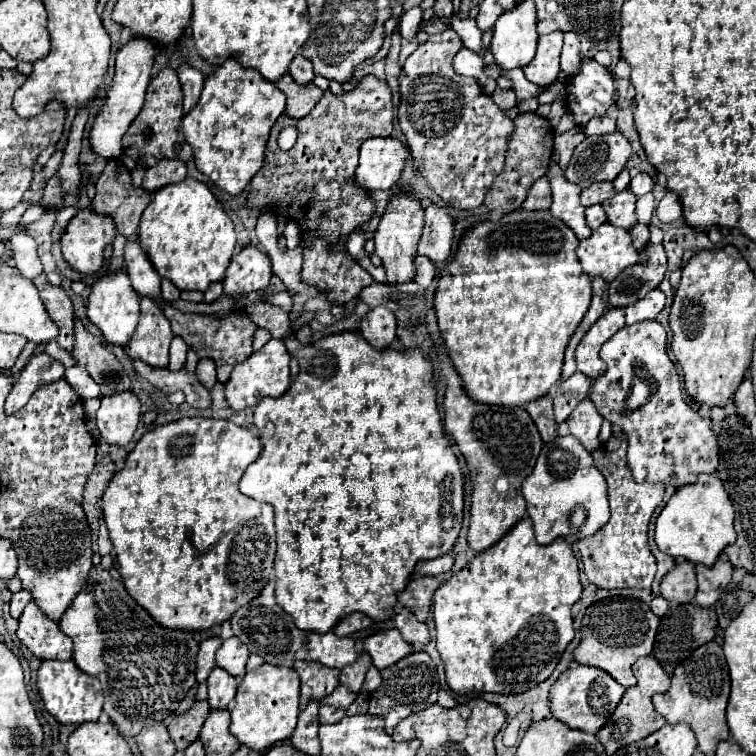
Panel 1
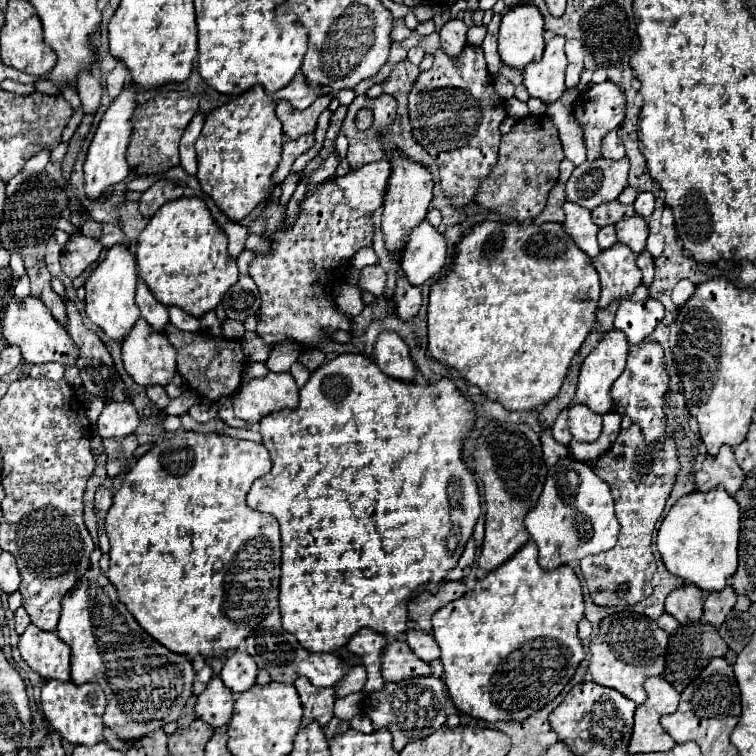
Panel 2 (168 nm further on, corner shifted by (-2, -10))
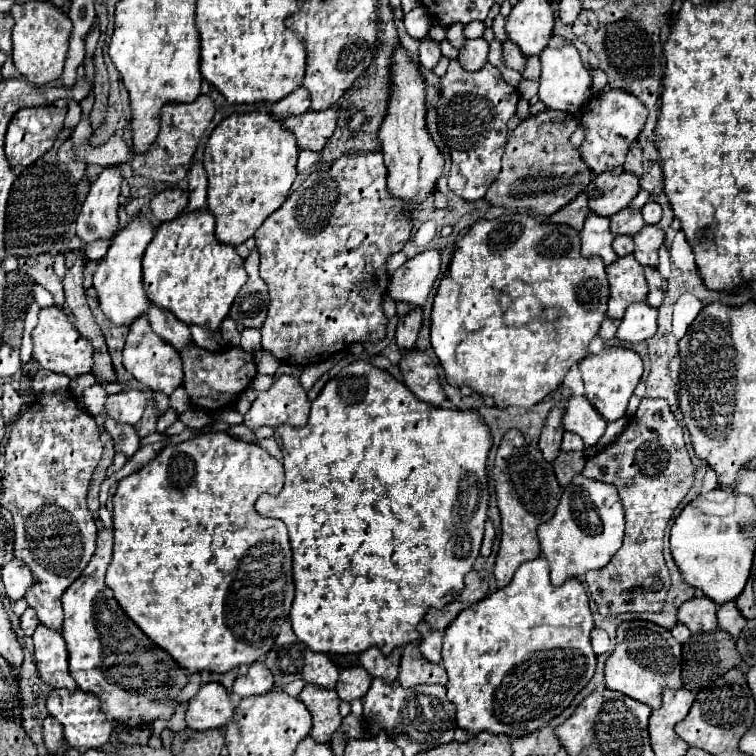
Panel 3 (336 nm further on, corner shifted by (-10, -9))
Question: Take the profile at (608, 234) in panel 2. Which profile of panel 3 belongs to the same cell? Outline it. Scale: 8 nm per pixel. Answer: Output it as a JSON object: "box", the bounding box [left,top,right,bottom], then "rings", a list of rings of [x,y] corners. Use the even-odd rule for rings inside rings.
{"box":[612,235,634,255],"rings":[[[616,235],[612,247],[614,247],[614,251],[616,251],[618,255],[628,255],[628,253],[634,251],[634,241],[632,241],[630,235],[620,235],[620,237]]]}

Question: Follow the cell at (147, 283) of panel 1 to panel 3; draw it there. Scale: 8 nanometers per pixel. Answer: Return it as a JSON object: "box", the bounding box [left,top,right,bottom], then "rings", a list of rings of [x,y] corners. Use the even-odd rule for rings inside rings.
{"box":[148,305,192,351],"rings":[[[150,305],[148,309],[148,319],[152,329],[156,331],[158,337],[162,337],[166,343],[170,343],[172,347],[176,347],[178,351],[192,341],[188,325],[182,323],[180,319],[174,319],[174,315],[170,315],[170,311],[162,311],[154,305]]]}

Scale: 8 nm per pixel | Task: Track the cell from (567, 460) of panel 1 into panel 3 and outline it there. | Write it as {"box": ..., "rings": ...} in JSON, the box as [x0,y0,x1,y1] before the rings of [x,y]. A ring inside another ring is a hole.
{"box":[538,473,624,585],"rings":[[[582,473],[574,475],[574,481],[564,487],[552,519],[538,525],[538,539],[542,555],[550,563],[552,585],[560,585],[568,577],[582,577],[590,569],[604,567],[622,547],[624,523],[622,501],[612,483],[598,483]]]}

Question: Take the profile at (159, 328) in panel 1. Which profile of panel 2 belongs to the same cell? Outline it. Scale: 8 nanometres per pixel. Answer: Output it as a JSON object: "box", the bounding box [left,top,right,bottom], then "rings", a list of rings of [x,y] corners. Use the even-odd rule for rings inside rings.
{"box":[122,320,176,386],"rings":[[[138,320],[130,334],[122,342],[122,362],[130,378],[140,384],[140,386],[150,386],[150,384],[160,384],[166,386],[176,374],[176,352],[174,346],[166,340],[166,334],[154,332],[146,320]]]}

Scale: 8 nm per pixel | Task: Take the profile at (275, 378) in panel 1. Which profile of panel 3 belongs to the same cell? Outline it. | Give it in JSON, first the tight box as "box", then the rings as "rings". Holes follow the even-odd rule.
{"box":[244,375,310,429],"rings":[[[280,375],[280,377],[274,379],[274,385],[268,391],[258,393],[256,401],[252,403],[252,407],[244,415],[244,425],[250,427],[250,429],[262,427],[262,425],[280,427],[284,423],[288,423],[288,425],[304,425],[308,421],[308,413],[310,413],[310,401],[306,397],[304,387],[300,385],[300,381],[296,377],[290,377],[290,375]]]}

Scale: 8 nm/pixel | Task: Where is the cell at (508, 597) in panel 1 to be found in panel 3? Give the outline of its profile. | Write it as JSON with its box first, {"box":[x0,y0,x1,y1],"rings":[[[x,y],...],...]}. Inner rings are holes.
{"box":[442,555,596,737],"rings":[[[542,555],[522,563],[506,587],[492,591],[486,599],[474,603],[474,607],[462,611],[444,629],[442,661],[448,671],[448,699],[456,705],[458,727],[472,735],[492,731],[496,735],[518,737],[538,731],[552,717],[560,715],[594,675],[596,655],[590,645],[594,621],[588,593],[576,577],[554,587],[548,573],[548,563]]]}

